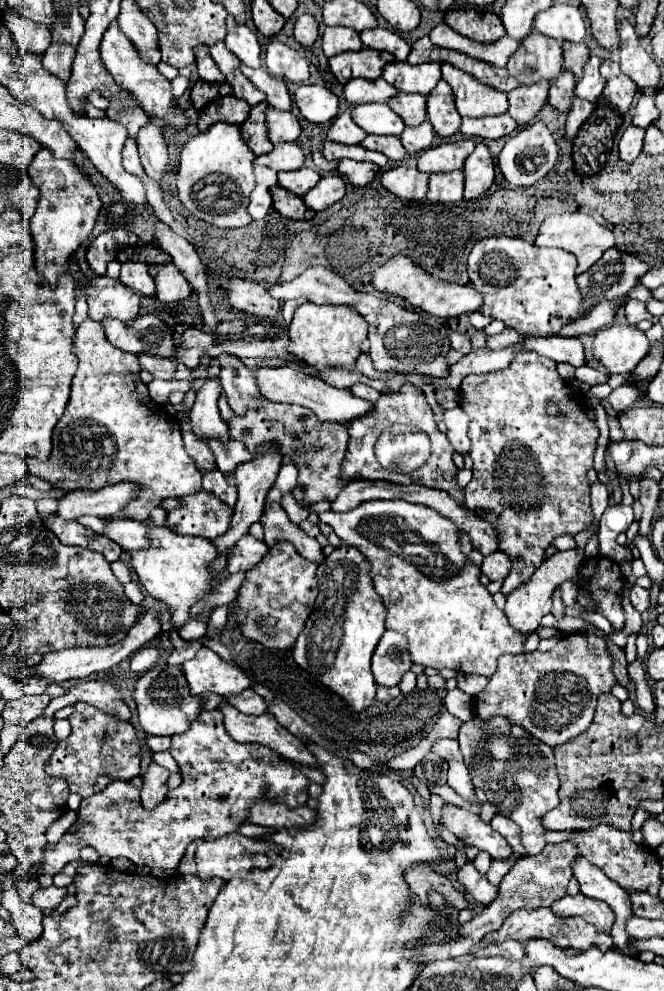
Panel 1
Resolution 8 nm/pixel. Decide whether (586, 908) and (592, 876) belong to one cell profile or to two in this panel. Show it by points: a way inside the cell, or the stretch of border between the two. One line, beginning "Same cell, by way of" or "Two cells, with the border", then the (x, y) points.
Two cells, with the border (580, 893), (583, 893), (586, 897), (603, 901), (611, 906), (612, 911), (616, 914), (616, 920), (609, 934)

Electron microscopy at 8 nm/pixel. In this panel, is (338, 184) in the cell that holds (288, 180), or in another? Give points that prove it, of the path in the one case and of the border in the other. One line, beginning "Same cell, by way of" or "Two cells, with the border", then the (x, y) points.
Two cells, with the border (303, 197), (308, 191), (310, 191), (310, 189), (313, 189), (318, 184), (318, 181), (320, 181), (322, 175)

